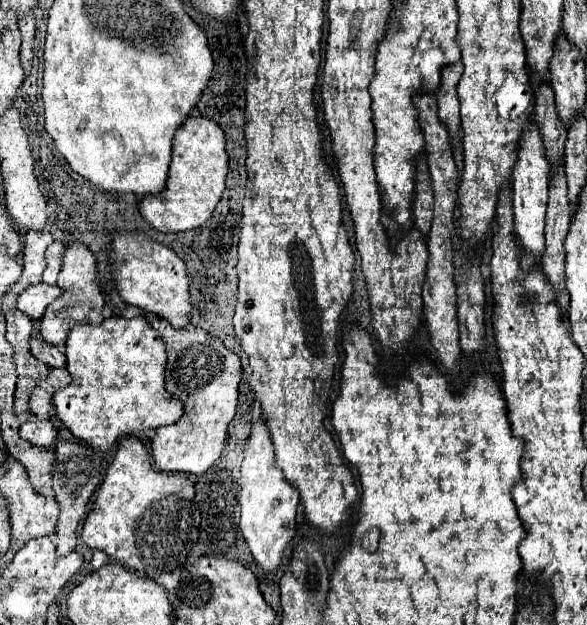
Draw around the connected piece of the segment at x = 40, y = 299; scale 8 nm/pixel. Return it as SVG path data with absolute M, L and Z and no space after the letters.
M39 283L39 285L31 285L27 287L19 299L17 299L17 307L31 319L41 319L47 305L51 301L55 301L61 295L61 289L57 285L47 285L47 283Z

